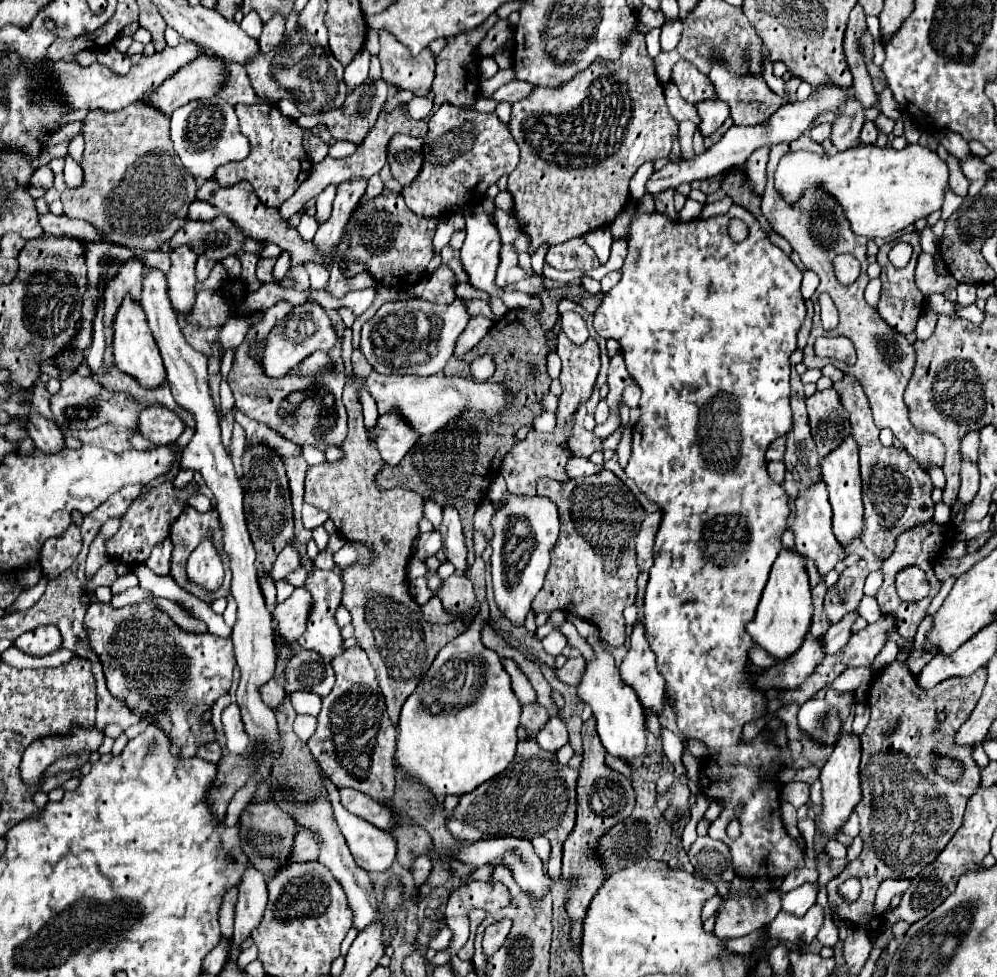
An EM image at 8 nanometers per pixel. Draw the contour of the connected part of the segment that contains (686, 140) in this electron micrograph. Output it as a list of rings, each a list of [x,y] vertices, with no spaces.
[[[690,120],[679,123],[679,143],[684,160],[690,160],[695,156],[693,150],[693,135],[697,126]]]

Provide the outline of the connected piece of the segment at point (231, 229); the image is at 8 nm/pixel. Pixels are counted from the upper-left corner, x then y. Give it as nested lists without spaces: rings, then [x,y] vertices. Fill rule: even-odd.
[[[219,215],[211,221],[185,221],[173,235],[171,247],[177,243],[193,243],[197,255],[205,253],[209,259],[221,261],[223,257],[243,249],[247,235],[227,215]]]

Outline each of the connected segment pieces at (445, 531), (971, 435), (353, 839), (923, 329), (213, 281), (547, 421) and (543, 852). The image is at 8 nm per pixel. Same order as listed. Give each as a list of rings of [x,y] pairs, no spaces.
[[[445,507],[443,509],[443,523],[441,523],[441,535],[443,535],[443,545],[441,549],[447,553],[449,561],[455,565],[455,569],[461,575],[469,575],[469,565],[467,565],[467,547],[465,547],[465,535],[461,527],[461,519],[457,509]]]
[[[969,431],[961,441],[961,453],[967,459],[977,461],[977,447],[979,447],[979,431]]]
[[[326,783],[335,819],[355,857],[355,863],[367,871],[385,871],[397,857],[397,841],[391,833],[373,823],[351,815],[341,805],[339,792],[333,783]]]
[[[925,309],[917,323],[917,339],[929,339],[935,329],[935,323],[937,323],[937,313],[931,309]]]
[[[217,263],[211,270],[207,279],[203,282],[197,282],[195,286],[196,295],[202,289],[218,290],[220,289],[223,281],[227,278],[227,272],[221,263]]]
[[[552,412],[542,413],[533,421],[532,426],[539,432],[552,432],[556,426],[556,417]]]
[[[543,835],[537,836],[533,838],[533,847],[534,850],[537,851],[537,855],[539,855],[543,861],[547,861],[549,851],[551,851],[549,840],[546,837],[543,837]]]

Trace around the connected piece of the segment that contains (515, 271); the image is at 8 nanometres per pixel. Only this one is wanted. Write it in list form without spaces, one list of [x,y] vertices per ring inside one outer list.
[[[503,245],[501,247],[501,265],[497,269],[497,279],[495,283],[499,287],[505,287],[509,283],[515,283],[523,277],[530,275],[530,272],[519,267],[519,255],[513,245]]]

